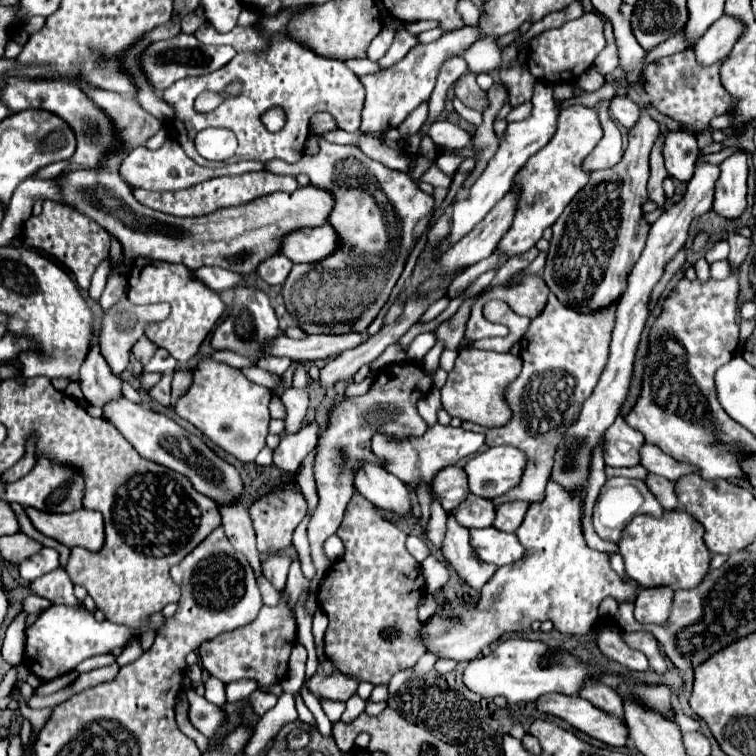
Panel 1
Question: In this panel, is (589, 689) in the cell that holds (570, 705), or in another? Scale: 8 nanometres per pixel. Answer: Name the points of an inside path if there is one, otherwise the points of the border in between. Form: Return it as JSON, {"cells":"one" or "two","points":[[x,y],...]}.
{"cells":"two","points":[[580,695],[588,702],[591,702],[596,708],[602,710],[603,713],[616,717],[623,725],[626,725]]}

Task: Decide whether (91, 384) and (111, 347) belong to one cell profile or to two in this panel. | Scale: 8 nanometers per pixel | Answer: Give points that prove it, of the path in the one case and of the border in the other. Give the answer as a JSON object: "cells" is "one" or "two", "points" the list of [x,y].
{"cells":"two","points":[[97,337],[97,339],[99,339],[99,347],[102,356],[106,359],[107,365],[110,367],[112,374],[114,374],[114,376],[120,377]]}

